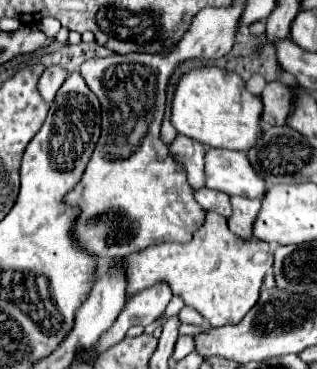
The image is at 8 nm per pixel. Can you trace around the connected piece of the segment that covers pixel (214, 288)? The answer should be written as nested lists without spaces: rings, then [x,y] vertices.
[[[207,210],[203,224],[193,232],[189,242],[163,242],[149,246],[123,256],[119,266],[125,270],[127,298],[165,282],[185,306],[195,308],[211,326],[227,326],[241,322],[241,318],[253,308],[259,298],[263,276],[271,264],[273,252],[267,242],[235,236],[227,226],[225,216]]]

